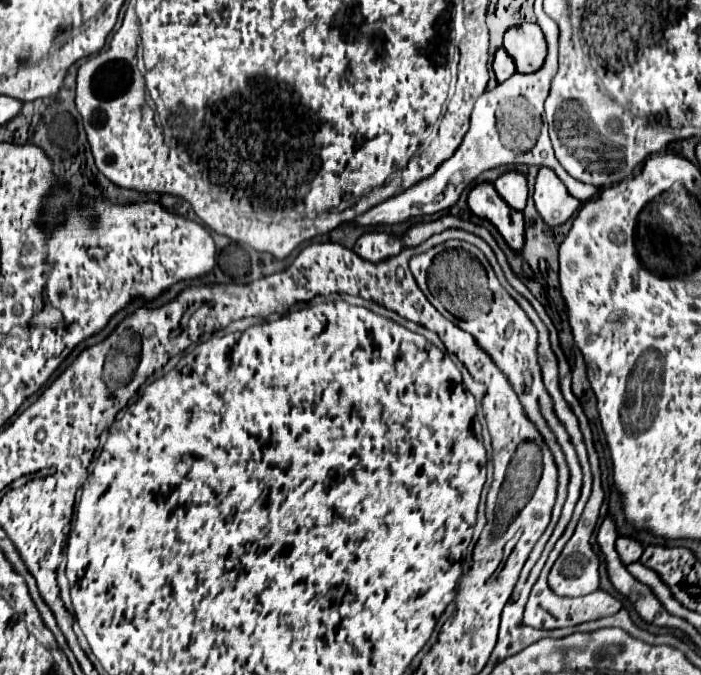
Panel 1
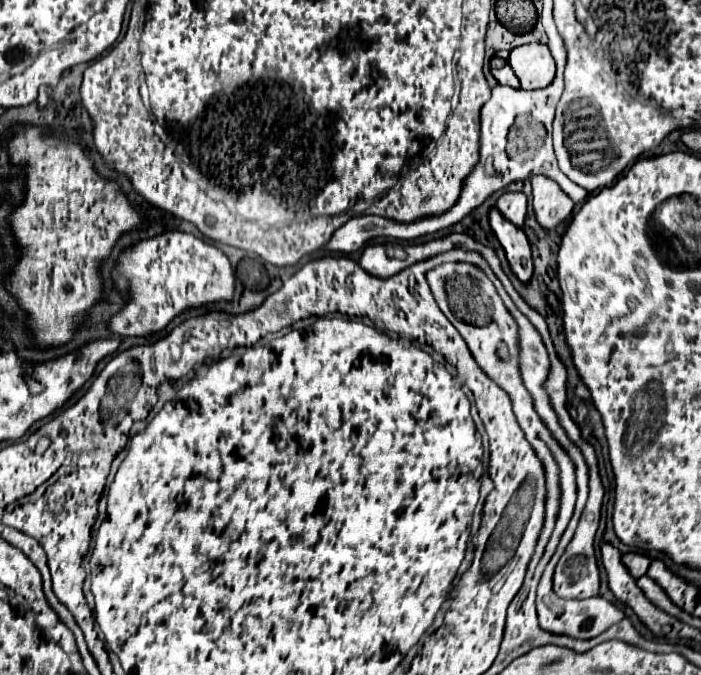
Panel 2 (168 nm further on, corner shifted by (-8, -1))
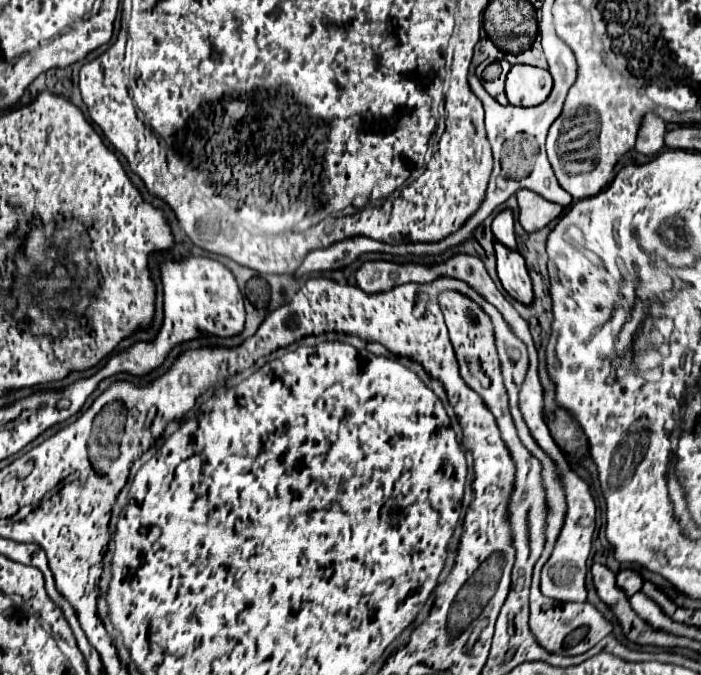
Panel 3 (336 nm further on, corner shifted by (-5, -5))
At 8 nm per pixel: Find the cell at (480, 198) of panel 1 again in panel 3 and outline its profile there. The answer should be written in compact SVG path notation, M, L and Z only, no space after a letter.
M495 240L495 254L497 254L497 274L499 274L503 288L515 300L523 304L531 304L533 288L531 288L531 278L527 274L523 256L517 250L509 250L497 240Z

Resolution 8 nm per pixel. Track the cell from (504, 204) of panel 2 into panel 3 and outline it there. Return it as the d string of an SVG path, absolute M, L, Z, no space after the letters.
M511 208L501 210L501 212L493 218L493 224L491 224L495 238L497 238L501 244L505 244L507 248L511 248L511 250L515 250L515 230L513 230L513 224L515 224L515 222L513 222L513 210L511 210Z

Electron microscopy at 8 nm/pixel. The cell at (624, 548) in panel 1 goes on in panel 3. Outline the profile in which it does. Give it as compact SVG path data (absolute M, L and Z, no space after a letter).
M627 568L627 570L621 570L621 572L617 574L617 586L619 586L621 590L625 590L625 594L629 596L629 594L635 594L635 592L641 590L643 578L639 576L639 572Z

